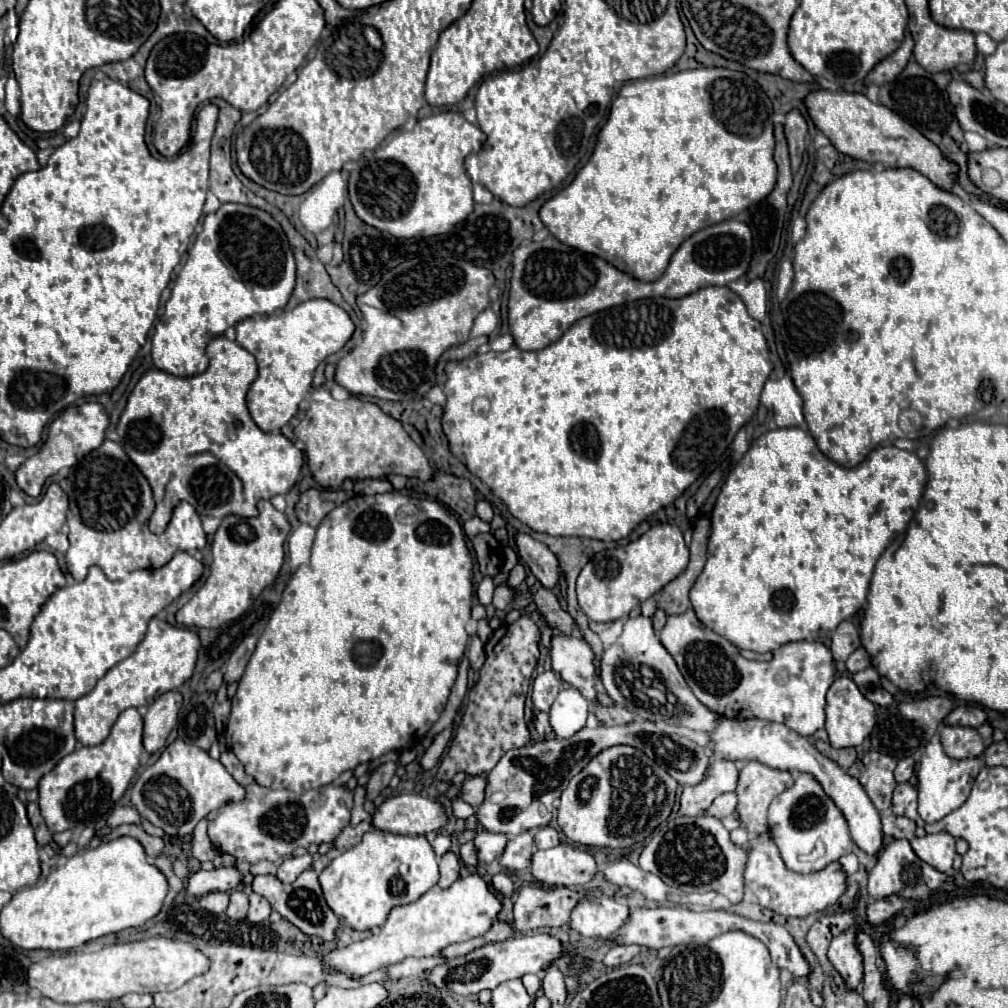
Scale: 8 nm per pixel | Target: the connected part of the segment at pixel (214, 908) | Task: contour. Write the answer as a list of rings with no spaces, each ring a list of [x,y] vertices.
[[[210,892],[210,894],[204,894],[198,900],[198,904],[204,910],[212,912],[212,914],[220,914],[220,912],[224,912],[228,908],[228,898],[230,898],[228,892]]]

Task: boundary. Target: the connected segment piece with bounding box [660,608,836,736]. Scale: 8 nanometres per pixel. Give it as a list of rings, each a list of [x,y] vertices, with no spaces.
[[[688,608],[684,614],[668,616],[660,632],[662,646],[676,660],[694,696],[718,716],[764,718],[786,724],[802,736],[824,728],[826,692],[836,680],[836,662],[822,642],[790,642],[772,652],[770,662],[746,660],[724,636],[706,628]]]

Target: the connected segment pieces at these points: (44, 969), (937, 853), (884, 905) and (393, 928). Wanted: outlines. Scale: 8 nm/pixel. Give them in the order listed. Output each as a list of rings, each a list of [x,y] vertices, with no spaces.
[[[160,936],[130,944],[104,946],[98,952],[72,952],[44,958],[28,968],[28,984],[40,990],[42,996],[62,1004],[108,1002],[122,998],[124,994],[130,992],[140,994],[174,992],[194,976],[206,972],[208,966],[210,966],[208,956],[204,956],[190,942]]]
[[[938,832],[938,834],[926,834],[922,838],[912,838],[910,840],[916,856],[930,864],[932,868],[940,872],[950,872],[952,870],[952,860],[956,856],[954,848],[954,836],[948,832]]]
[[[886,896],[882,900],[874,900],[866,906],[866,916],[870,924],[882,924],[890,920],[896,912],[902,910],[902,898],[900,896]]]
[[[472,874],[468,878],[456,880],[448,890],[440,890],[436,886],[422,894],[416,902],[392,908],[386,924],[378,930],[378,934],[372,934],[350,946],[330,950],[320,958],[324,966],[334,972],[342,972],[348,978],[362,978],[374,970],[398,964],[408,956],[436,956],[450,944],[482,936],[498,918],[500,910],[502,902],[492,892],[492,888],[478,874]]]

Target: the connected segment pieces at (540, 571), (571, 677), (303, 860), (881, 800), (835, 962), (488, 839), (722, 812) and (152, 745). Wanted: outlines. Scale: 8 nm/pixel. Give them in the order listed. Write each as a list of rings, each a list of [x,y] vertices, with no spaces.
[[[516,534],[516,550],[520,560],[524,560],[524,564],[532,570],[532,574],[542,582],[544,588],[558,584],[558,560],[550,552],[550,548],[546,548],[546,544],[534,540],[528,534]]]
[[[554,634],[550,640],[550,656],[552,656],[552,670],[560,674],[564,682],[580,690],[584,698],[588,698],[592,704],[596,702],[596,690],[592,680],[594,676],[594,654],[590,646],[576,636],[568,634]]]
[[[310,854],[292,858],[292,860],[284,860],[284,862],[278,866],[276,878],[282,880],[282,884],[292,884],[292,882],[294,882],[304,870],[308,870],[310,866],[312,866],[312,856],[310,856]]]
[[[868,752],[848,768],[848,774],[860,780],[860,784],[864,786],[866,794],[870,796],[870,800],[878,812],[888,812],[892,806],[892,792],[896,788],[896,780],[892,776],[894,768],[896,768],[896,760],[890,756],[884,756],[880,752]]]
[[[852,930],[842,932],[838,938],[834,938],[828,948],[828,960],[840,972],[846,986],[856,990],[864,972],[862,972],[862,956],[854,946],[854,938],[856,936]]]
[[[486,830],[478,832],[474,836],[474,848],[476,848],[478,862],[488,864],[488,862],[496,860],[502,854],[506,842],[508,842],[508,838],[504,834],[492,834],[492,832],[486,832]]]
[[[728,792],[728,794],[722,794],[718,796],[712,806],[708,808],[708,816],[714,816],[714,818],[722,818],[722,816],[730,816],[734,814],[736,810],[736,794],[734,792]]]
[[[170,690],[158,696],[144,716],[144,748],[146,752],[156,752],[166,746],[166,738],[178,722],[182,694],[178,690]]]

